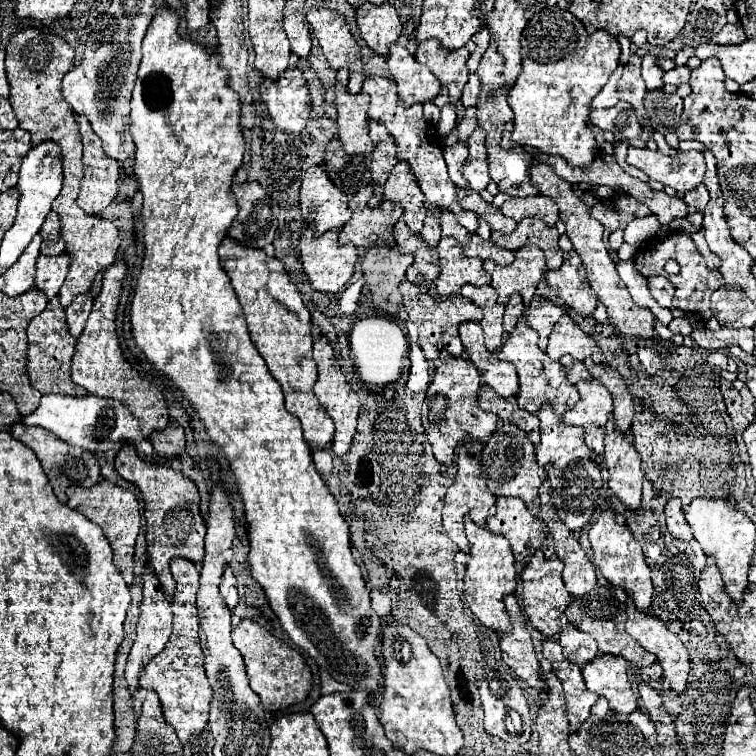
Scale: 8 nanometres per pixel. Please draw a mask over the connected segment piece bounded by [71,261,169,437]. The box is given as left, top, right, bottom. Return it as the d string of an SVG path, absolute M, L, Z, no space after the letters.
M115 261L113 265L107 267L105 279L103 279L103 289L95 299L93 311L87 319L87 325L77 339L77 353L73 355L71 363L71 377L77 385L85 387L89 393L99 395L99 397L113 397L121 401L125 407L131 409L135 419L141 425L141 431L145 437L149 437L153 431L161 431L169 423L169 411L165 397L159 389L155 389L141 373L133 371L133 367L127 363L123 357L123 351L119 347L117 331L115 331L115 313L119 307L119 297L123 289L123 279L127 277L127 267L121 267L121 261Z

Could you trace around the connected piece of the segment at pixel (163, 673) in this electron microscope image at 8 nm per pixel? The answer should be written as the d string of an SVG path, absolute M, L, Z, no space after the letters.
M175 557L171 559L171 573L177 583L175 595L171 601L173 615L175 615L171 637L165 649L157 653L141 671L139 687L155 691L159 695L165 721L173 725L179 741L187 743L189 735L201 731L207 723L211 687L203 671L203 651L199 645L199 615L197 615L197 605L195 605L195 593L199 587L199 571L191 561L183 557Z

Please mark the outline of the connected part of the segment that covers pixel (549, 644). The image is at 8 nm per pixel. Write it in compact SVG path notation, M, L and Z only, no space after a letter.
M547 637L543 641L543 655L551 663L553 673L559 677L563 683L563 693L565 693L565 705L567 705L567 717L573 723L573 731L589 717L591 705L597 701L597 695L587 691L581 675L581 667L575 663L567 661L561 655L561 645L557 639Z

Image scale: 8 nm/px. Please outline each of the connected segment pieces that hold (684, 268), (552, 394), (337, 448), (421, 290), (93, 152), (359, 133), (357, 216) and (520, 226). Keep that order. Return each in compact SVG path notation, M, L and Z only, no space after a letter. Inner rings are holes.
M673 231L669 237L659 239L659 241L650 242L650 244L637 248L636 255L634 256L634 263L637 270L646 278L662 275L667 277L671 283L675 283L675 307L687 313L695 313L699 317L703 317L703 321L707 321L711 317L711 307L709 307L709 297L713 291L717 291L719 287L725 285L721 273L713 273L707 269L705 259L697 253L691 237L683 231ZM673 259L681 265L681 271L677 275L667 275L665 273L665 263Z
M519 319L513 333L509 333L507 341L501 345L499 359L511 361L517 369L517 375L519 375L517 403L519 403L521 409L525 409L529 413L535 413L535 411L539 411L543 401L549 401L553 411L557 411L557 415L563 415L567 409L571 409L579 401L577 387L573 383L569 383L567 373L563 371L563 365L559 361L551 361L549 355L539 349L537 331L533 331L523 319Z
M319 335L313 343L313 357L317 361L319 367L319 377L315 383L315 395L321 401L321 405L325 407L325 411L331 415L333 423L335 423L335 435L333 435L333 451L341 457L349 451L353 435L355 435L355 427L357 427L357 417L359 417L359 397L357 393L349 387L349 383L345 381L341 367L333 355L333 347L329 343L329 339L325 339L323 335Z
M409 281L401 283L401 295L403 295L403 307L409 313L409 319L419 327L419 345L425 351L427 359L437 359L439 357L439 343L451 353L451 355L461 355L463 353L463 345L461 339L457 335L457 329L463 321L473 319L479 321L483 317L481 307L475 307L473 301L465 299L465 297L441 297L441 295L433 295L427 287L421 285L413 285Z
M75 115L83 137L83 163L85 175L81 179L81 193L77 197L79 207L85 213L97 215L103 211L117 193L117 179L121 165L105 155L101 139L93 133L85 115Z
M339 87L337 91L339 139L345 151L349 151L349 155L373 151L373 141L369 137L367 125L367 105L369 97L365 93L351 95L347 87Z
M371 185L360 189L349 201L349 209L351 210L352 217L343 225L341 229L341 235L339 235L339 241L341 245L345 243L353 243L355 247L375 247L375 245L387 245L393 241L393 225L397 223L397 219L401 217L403 213L403 207L395 201L381 201L377 207L369 207L368 199L371 198L373 194L373 188Z
M521 219L517 223L517 229L509 235L501 235L499 231L491 231L491 241L499 247L505 247L509 251L517 251L519 247L533 243L543 249L547 267L549 269L559 269L563 263L563 251L559 249L559 233L557 227L547 227L541 219Z

